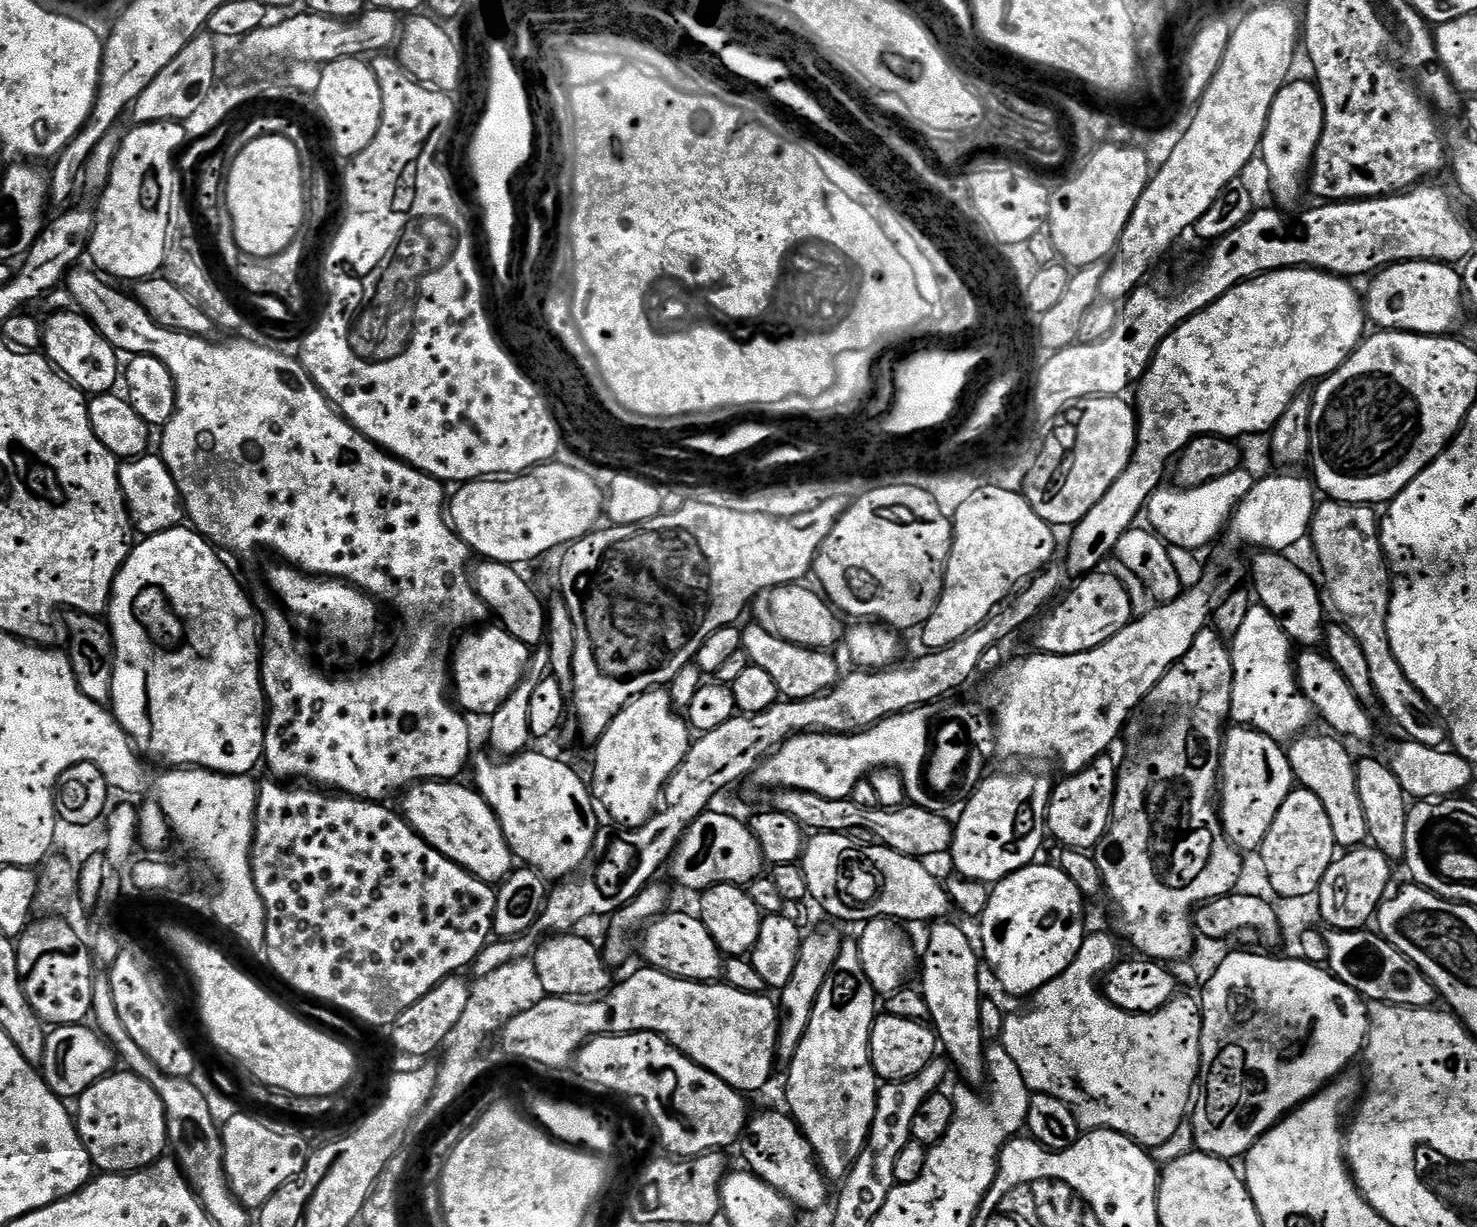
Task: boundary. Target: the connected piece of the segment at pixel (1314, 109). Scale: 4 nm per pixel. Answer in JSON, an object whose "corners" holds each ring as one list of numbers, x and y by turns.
{"corners":[[1295,80,1286,83,1274,98,1259,146,1259,155,1266,160,1270,172,1271,195,1277,205,1296,204,1300,195,1306,192,1306,177,1324,129,1324,103,1320,97,1320,89,1315,83]]}

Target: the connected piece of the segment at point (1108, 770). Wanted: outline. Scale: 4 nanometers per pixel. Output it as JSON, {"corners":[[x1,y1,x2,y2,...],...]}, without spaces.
{"corners":[[1112,754,1099,756,1080,772,1065,775,1065,780,1053,787,1048,803,1046,828,1051,839,1053,836,1064,848,1095,849,1101,838,1108,833,1108,824,1112,820,1117,775,1118,760,1116,764]]}

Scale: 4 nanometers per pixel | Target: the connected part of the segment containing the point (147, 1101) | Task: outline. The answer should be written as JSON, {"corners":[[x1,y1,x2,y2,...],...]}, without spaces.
{"corners":[[127,1070,113,1071,78,1098,74,1119,93,1165,104,1174,139,1172,165,1155,168,1119,162,1098,142,1078]]}

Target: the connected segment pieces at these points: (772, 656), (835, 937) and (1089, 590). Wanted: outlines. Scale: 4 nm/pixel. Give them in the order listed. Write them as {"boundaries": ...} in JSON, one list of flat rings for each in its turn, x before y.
{"boundaries":[[[755,622,749,623,749,628,746,627,743,629,742,632,742,651,748,655,749,661,755,667,761,668,762,670,766,670,766,674,770,674,770,678,774,678,774,686,778,686,778,690,780,691,781,697,785,700,809,700,810,698,814,698,815,696,820,696,824,692,827,692,829,688,832,688,835,686,836,681,841,679,842,671,840,672,840,668,838,665,836,665,836,660,834,657,832,657,833,653,828,650,821,650,818,648,803,648,802,646,798,646,797,644,791,644,790,642,786,642,782,638,778,638,774,634,770,634,766,630,762,630,762,626,760,624,757,624]],[[820,928,803,937,800,941,800,953,798,962,794,966,794,974,790,974,790,982,779,989,778,1011,780,1013,780,1043,778,1056,781,1061,787,1062,794,1058,802,1038,806,1034,806,1026,810,1026,810,1014,814,1010,814,1002,822,990,822,982,830,974,834,962,838,958,838,950,842,943,839,936,832,928]],[[1106,570,1081,576,1075,583,1072,589,1067,589,1068,597,1066,592,1063,599,1039,621,1041,624,1036,632,1036,644,1041,653,1069,656,1094,650,1114,638,1114,634,1118,634,1134,619,1132,599,1130,594,1126,594,1126,586,1122,586,1122,582,1118,582,1118,578,1114,578]]]}

